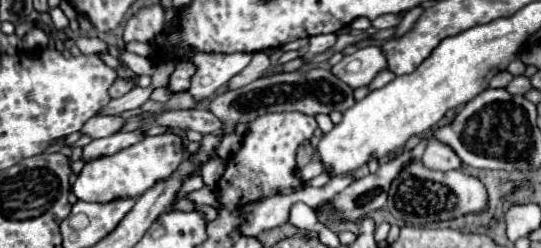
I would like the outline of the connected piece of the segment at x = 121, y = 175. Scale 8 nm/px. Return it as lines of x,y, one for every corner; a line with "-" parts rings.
166,131
156,137
146,137
140,143
122,149
114,155
86,161
76,177
76,183
72,185
72,193
80,201
96,203
108,203
120,197
140,197
144,191
148,191
148,187
152,187
160,179
168,179
168,175
172,175
172,171
176,171
176,167
180,165
182,157
184,145
178,135

